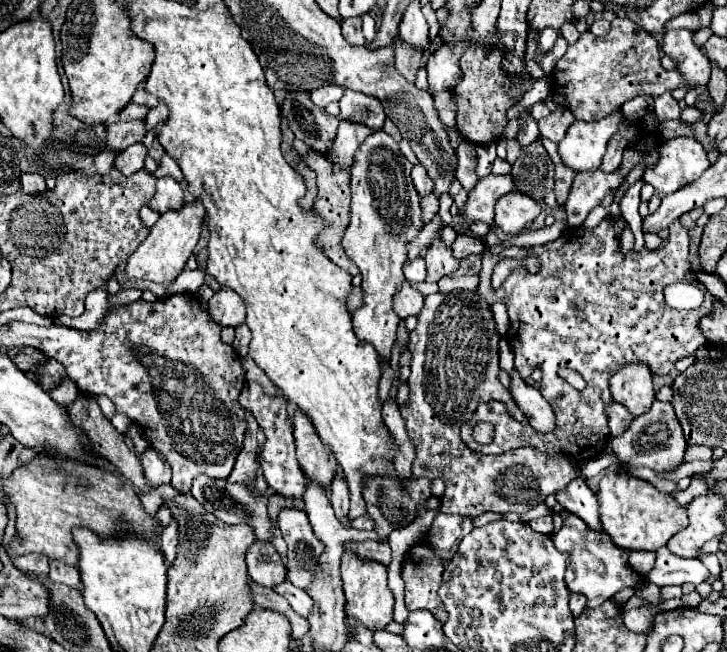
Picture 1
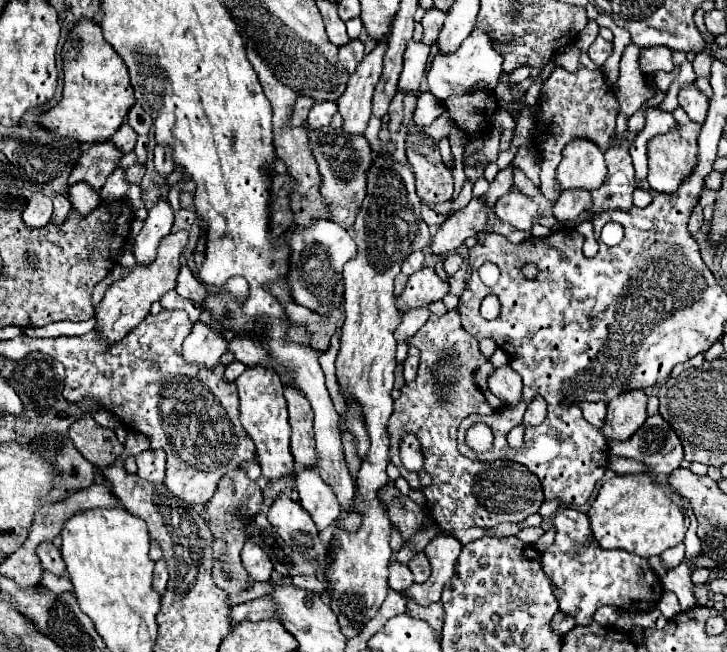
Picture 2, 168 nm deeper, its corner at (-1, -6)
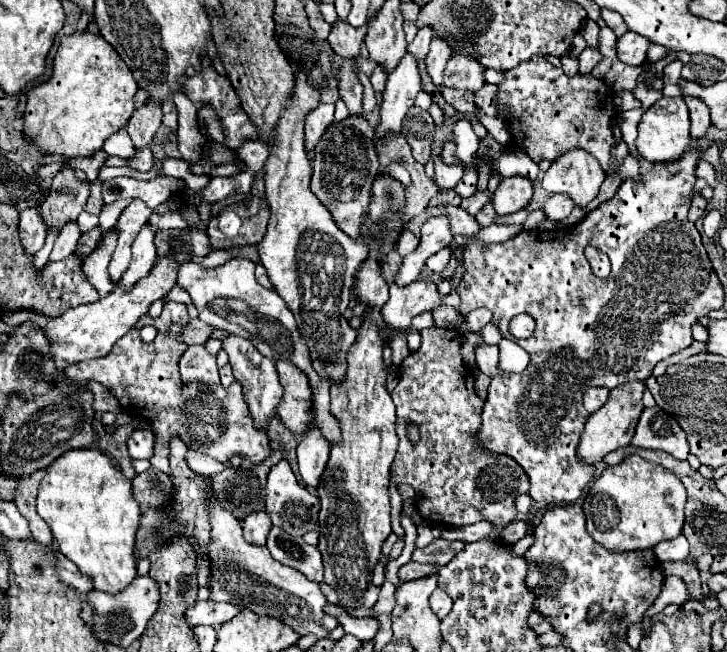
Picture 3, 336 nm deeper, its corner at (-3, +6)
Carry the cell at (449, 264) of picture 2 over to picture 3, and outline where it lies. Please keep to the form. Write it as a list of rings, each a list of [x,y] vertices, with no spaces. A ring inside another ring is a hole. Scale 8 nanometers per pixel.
[[[444,248],[444,250],[440,250],[440,252],[436,252],[428,262],[426,262],[426,268],[430,270],[430,272],[442,272],[444,268],[446,268],[446,264],[448,264],[448,260],[450,260],[450,254],[452,254],[452,250],[450,248]]]

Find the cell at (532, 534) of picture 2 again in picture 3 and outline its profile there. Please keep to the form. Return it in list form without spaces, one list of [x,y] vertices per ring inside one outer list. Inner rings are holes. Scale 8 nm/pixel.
[[[516,520],[508,526],[504,526],[500,532],[500,540],[504,540],[506,544],[516,544],[524,536],[526,536],[526,522],[524,520]]]

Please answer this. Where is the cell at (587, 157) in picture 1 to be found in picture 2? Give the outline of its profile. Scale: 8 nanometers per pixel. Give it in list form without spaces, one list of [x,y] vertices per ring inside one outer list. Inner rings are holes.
[[[572,140],[562,150],[556,178],[562,190],[586,188],[596,190],[606,178],[606,162],[602,150],[590,140]]]

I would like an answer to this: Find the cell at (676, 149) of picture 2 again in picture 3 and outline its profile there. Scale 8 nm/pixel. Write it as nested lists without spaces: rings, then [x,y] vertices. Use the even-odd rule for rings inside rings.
[[[660,98],[654,102],[640,118],[638,124],[638,138],[636,138],[636,148],[642,158],[648,162],[670,162],[680,158],[680,154],[690,146],[690,116],[688,116],[688,106],[684,98]]]

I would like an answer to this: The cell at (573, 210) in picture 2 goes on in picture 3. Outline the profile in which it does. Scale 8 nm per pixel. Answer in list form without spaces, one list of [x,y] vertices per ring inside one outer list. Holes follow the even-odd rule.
[[[554,194],[542,204],[542,212],[546,214],[546,218],[558,222],[562,222],[572,212],[572,208],[572,200],[566,194]]]

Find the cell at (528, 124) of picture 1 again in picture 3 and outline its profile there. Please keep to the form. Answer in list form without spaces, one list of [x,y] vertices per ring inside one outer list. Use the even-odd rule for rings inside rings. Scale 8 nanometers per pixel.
[[[476,192],[476,194],[470,196],[468,200],[462,200],[462,202],[460,202],[460,208],[464,208],[468,214],[474,216],[488,200],[490,200],[490,198],[488,198],[488,192]]]

